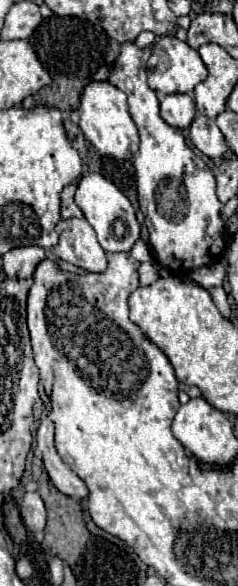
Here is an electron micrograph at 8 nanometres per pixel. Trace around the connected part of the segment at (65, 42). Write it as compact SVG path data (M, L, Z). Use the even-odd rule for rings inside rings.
M50 16L42 20L38 26L36 36L30 40L34 44L34 50L52 76L52 90L40 90L36 94L36 102L44 106L54 106L58 110L78 110L80 108L80 96L84 86L92 80L96 70L104 64L104 54L108 48L108 36L100 26L90 24L88 20L80 18L62 18L62 16Z

